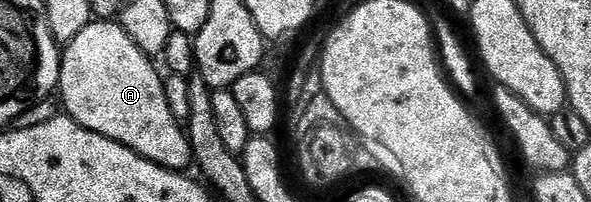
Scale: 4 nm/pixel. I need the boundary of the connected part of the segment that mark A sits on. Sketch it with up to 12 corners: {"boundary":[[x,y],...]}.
{"boundary":[[118,22],[62,48],[62,110],[165,169],[193,163],[164,80]]}

